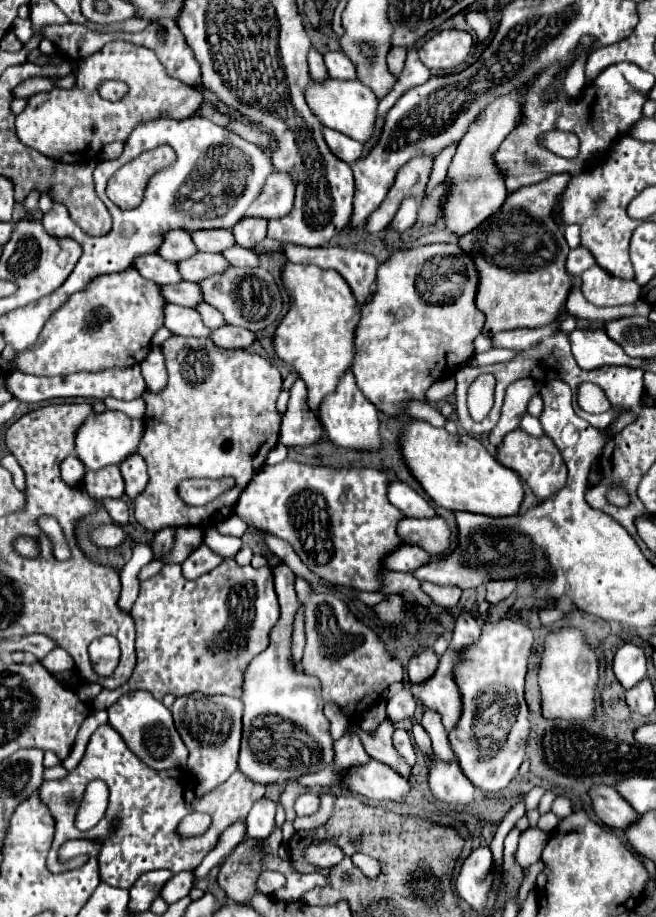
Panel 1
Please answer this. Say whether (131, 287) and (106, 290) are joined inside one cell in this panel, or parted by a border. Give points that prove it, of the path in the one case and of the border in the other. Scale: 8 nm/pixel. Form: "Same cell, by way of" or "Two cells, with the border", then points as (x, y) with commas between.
Same cell, by way of (119, 290)

